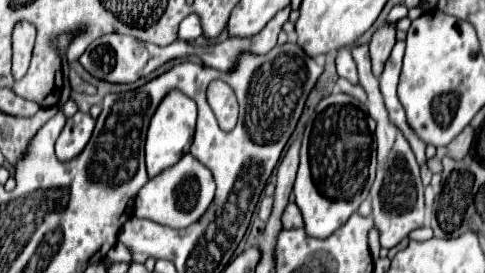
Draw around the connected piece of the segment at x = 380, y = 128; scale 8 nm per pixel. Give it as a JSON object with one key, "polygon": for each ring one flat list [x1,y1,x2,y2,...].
{"polygon":[[366,45,354,47,352,57,358,65,358,81,368,95,368,101,366,101,368,113,370,113,370,117,376,119,374,141,376,141,376,163,378,165,376,165,376,179,370,187,372,219,374,219,374,227,380,233,380,245,384,249,392,249,402,239,406,239,410,231,424,225,424,185,420,181,418,163,416,163,416,157,410,149,408,141,404,139,400,129,396,129,388,119,388,111,384,107,380,89,378,89,378,79,370,71,368,47]]}

